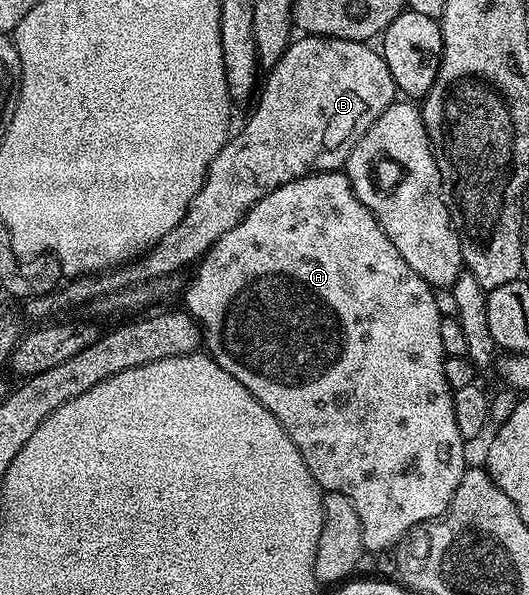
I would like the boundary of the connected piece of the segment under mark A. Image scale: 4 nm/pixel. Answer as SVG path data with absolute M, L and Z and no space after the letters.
M344 171L317 172L271 190L267 198L258 202L241 219L239 226L227 230L227 234L223 234L223 238L211 246L209 252L201 257L195 271L197 276L191 277L185 288L183 308L200 324L208 355L223 370L227 370L231 378L243 382L243 386L247 386L249 393L264 408L271 410L283 430L287 430L291 442L295 442L299 454L303 454L303 462L307 462L307 470L311 470L320 488L326 493L343 494L354 504L362 526L362 546L366 553L384 553L400 544L401 539L418 524L427 524L444 516L467 467L467 444L461 439L459 425L455 422L453 389L445 377L447 357L443 350L443 338L439 338L443 317L439 306L435 306L434 289L419 278L419 274L415 274L407 262L403 262L403 254L391 246L391 238L387 238L371 210L367 210L365 203L355 194Z

